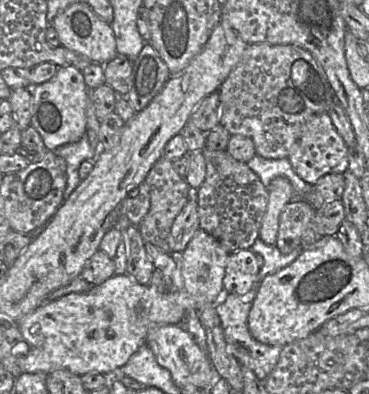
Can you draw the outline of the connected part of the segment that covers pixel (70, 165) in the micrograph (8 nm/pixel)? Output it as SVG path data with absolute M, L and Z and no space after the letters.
M86 133L79 141L65 144L54 150L54 154L64 158L66 162L67 183L64 191L64 200L70 196L81 182L79 178L81 163L85 160L94 161L99 150L100 143L98 147L91 146Z

